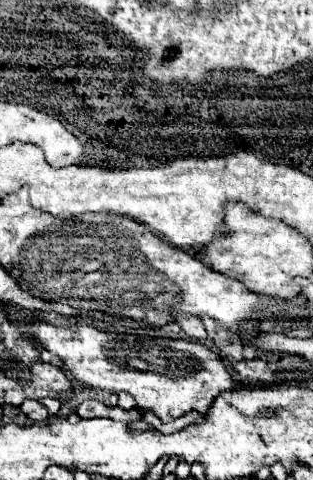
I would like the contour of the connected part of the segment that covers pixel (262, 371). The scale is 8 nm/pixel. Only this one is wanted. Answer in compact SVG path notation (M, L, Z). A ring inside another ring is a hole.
M244 359L244 361L238 361L238 363L232 365L232 369L238 371L238 373L240 373L242 377L246 377L248 381L260 381L260 383L270 385L270 383L274 383L274 379L276 379L276 371L272 371L272 369L268 367L268 363L262 361L262 359L254 359L254 361Z

